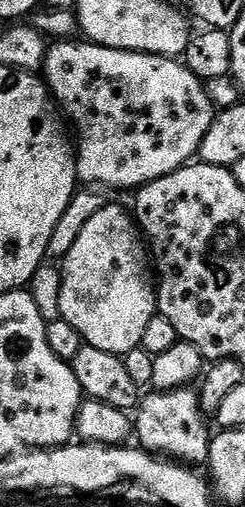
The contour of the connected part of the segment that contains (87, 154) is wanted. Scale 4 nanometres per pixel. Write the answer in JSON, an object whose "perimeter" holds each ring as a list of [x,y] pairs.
{"perimeter":[[[56,41],[49,46],[42,78],[48,84],[59,110],[74,128],[76,177],[81,184],[131,192],[174,173],[179,167],[188,166],[199,156],[202,139],[218,114],[218,107],[212,104],[204,88],[207,87],[205,80],[199,79],[176,57],[151,55],[145,51],[123,51],[91,41],[76,42]]]}

